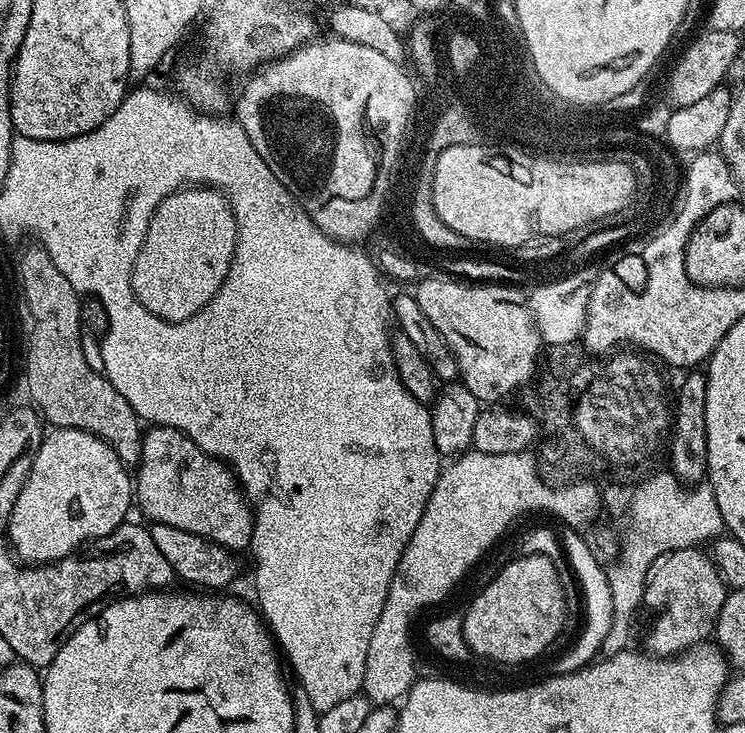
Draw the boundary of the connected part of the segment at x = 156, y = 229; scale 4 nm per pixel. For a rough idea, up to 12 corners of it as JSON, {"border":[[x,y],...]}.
{"border":[[185,186],[154,210],[132,292],[191,321],[236,258],[236,215]]}

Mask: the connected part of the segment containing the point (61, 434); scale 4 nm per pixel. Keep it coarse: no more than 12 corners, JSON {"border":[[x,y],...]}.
{"border":[[52,428],[6,533],[50,564],[129,519],[111,444]]}

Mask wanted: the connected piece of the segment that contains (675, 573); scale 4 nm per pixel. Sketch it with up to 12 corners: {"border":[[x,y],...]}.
{"border":[[703,549],[648,568],[656,612],[645,649],[667,658],[703,643],[728,587]]}

